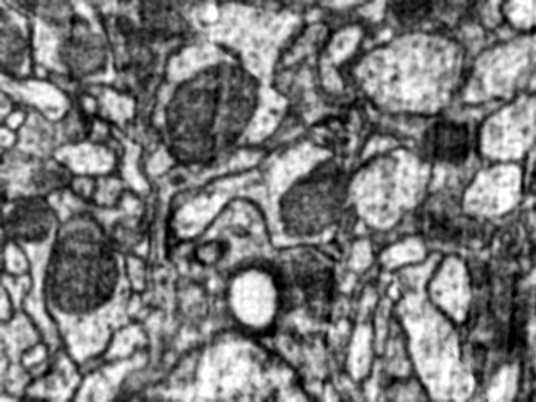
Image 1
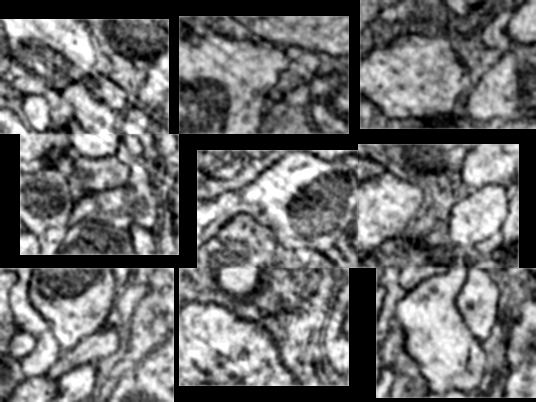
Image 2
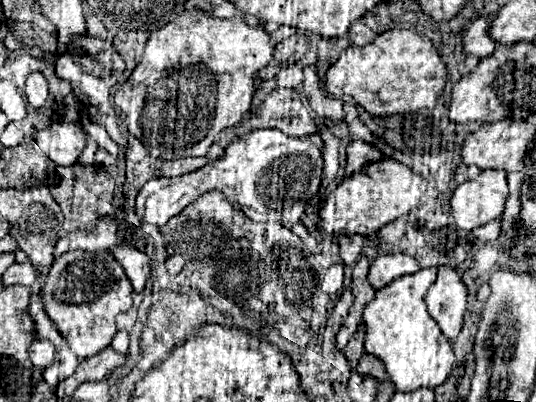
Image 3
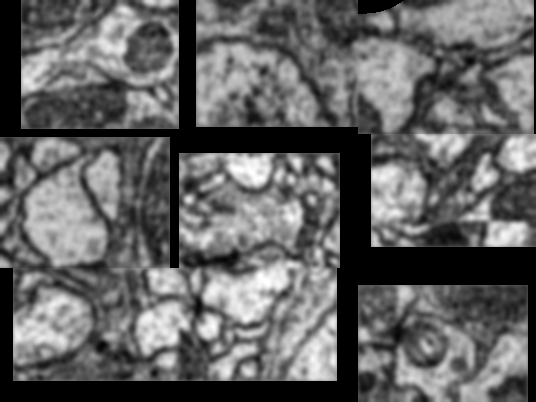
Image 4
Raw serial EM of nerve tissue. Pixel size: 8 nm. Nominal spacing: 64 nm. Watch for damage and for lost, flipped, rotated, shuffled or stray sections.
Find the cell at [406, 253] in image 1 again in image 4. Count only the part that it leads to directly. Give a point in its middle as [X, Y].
[49, 151]

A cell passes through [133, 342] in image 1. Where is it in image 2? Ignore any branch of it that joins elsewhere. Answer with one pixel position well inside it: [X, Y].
[106, 342]

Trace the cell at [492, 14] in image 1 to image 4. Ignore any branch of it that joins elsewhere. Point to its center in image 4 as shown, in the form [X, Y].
[485, 174]

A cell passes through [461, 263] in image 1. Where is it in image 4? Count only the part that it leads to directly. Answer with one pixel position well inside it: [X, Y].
[103, 177]

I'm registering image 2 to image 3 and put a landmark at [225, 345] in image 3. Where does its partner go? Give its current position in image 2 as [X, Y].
[203, 320]

